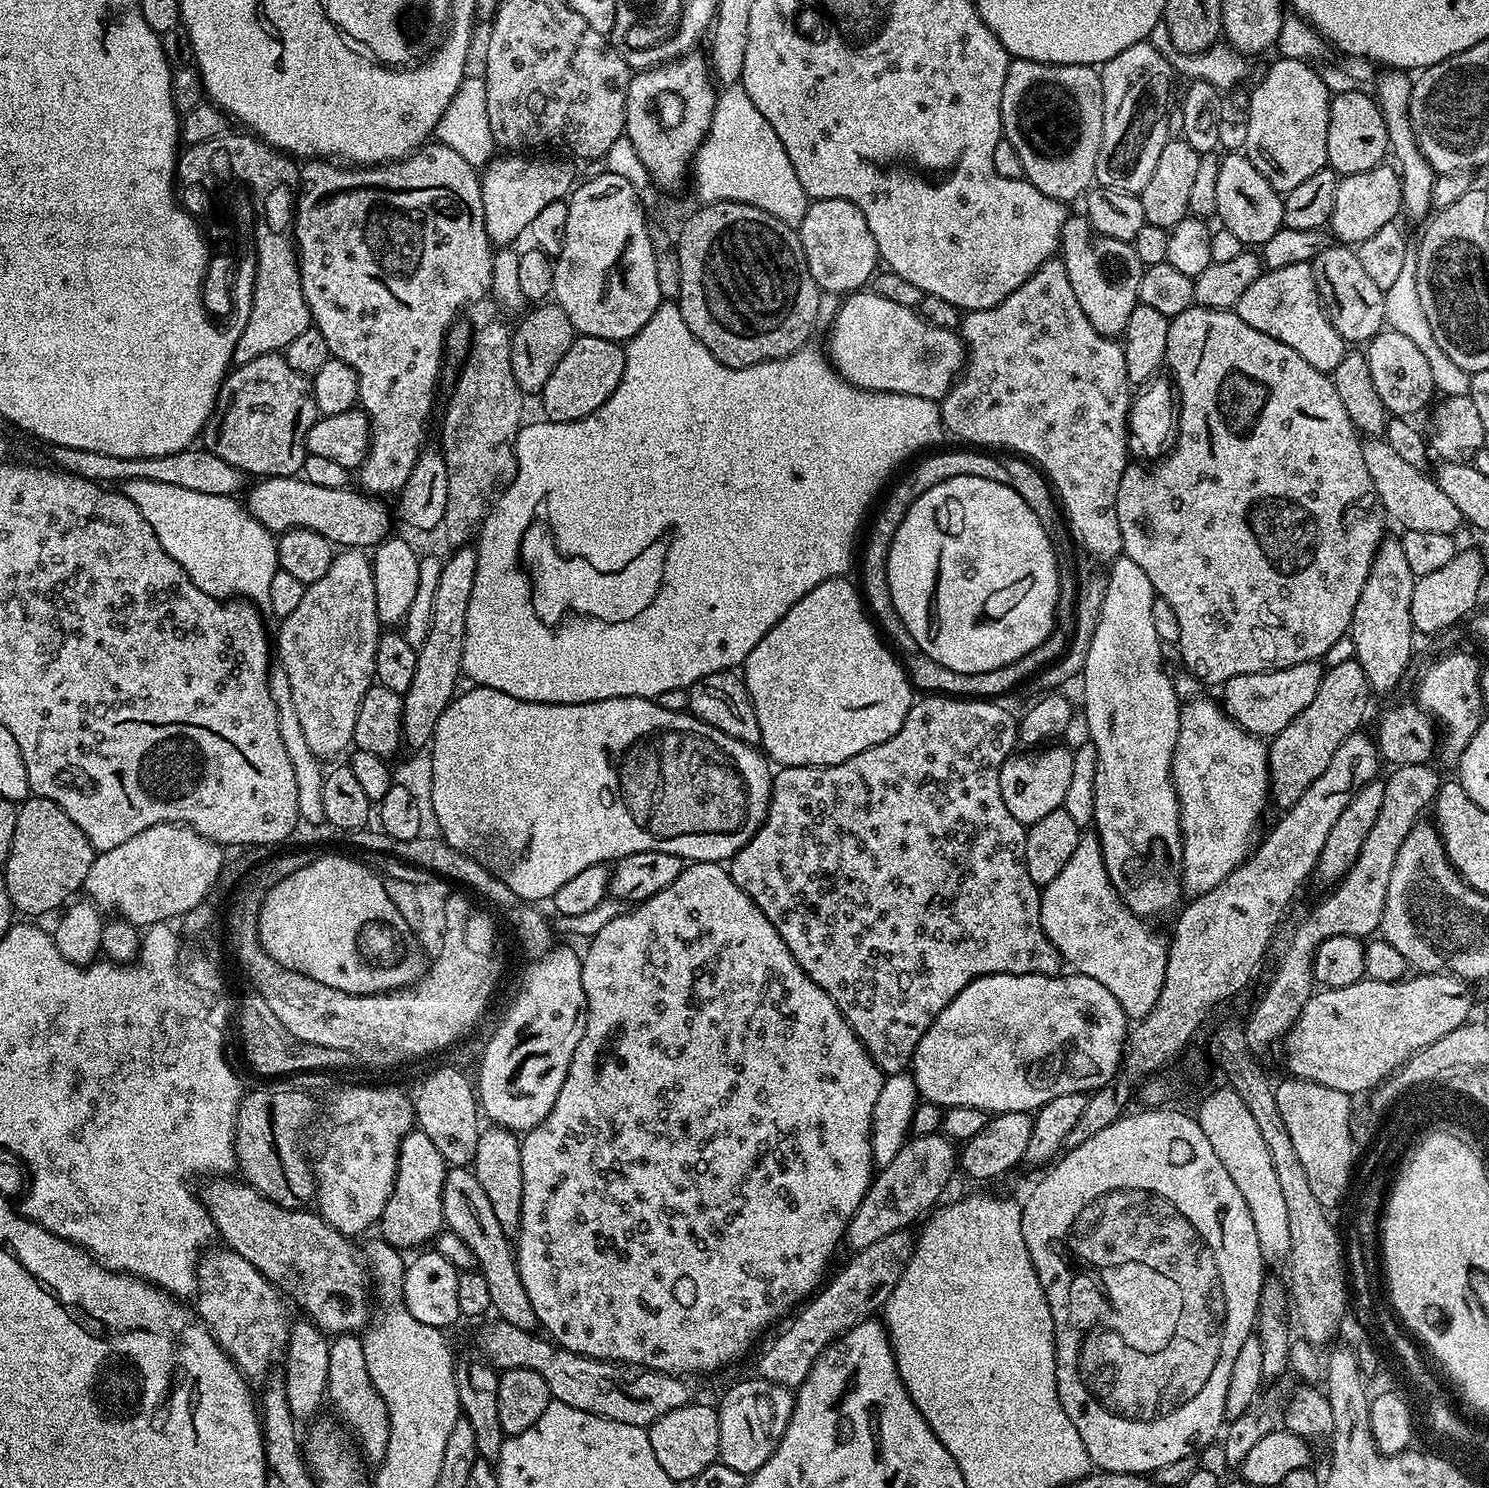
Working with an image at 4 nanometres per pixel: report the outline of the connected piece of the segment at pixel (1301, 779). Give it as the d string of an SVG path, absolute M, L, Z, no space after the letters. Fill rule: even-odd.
M1355 658L1339 663L1325 671L1318 694L1314 694L1310 706L1306 706L1306 710L1302 710L1302 714L1298 714L1298 718L1286 726L1286 730L1271 737L1268 744L1270 796L1280 810L1286 810L1298 802L1314 778L1319 778L1322 770L1330 766L1334 750L1338 750L1350 733L1363 725L1360 723L1368 712L1368 699L1373 699L1373 696L1366 674Z

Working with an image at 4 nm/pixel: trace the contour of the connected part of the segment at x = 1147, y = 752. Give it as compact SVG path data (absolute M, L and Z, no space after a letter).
M1123 554L1112 561L1106 575L1106 599L1082 673L1084 724L1088 727L1087 739L1096 751L1094 834L1100 839L1106 874L1116 893L1135 916L1149 918L1160 916L1172 907L1175 909L1182 897L1184 838L1180 830L1180 799L1176 797L1176 787L1172 784L1172 755L1180 733L1182 706L1175 683L1164 668L1164 648L1155 633L1153 602L1156 595L1153 584L1146 572Z

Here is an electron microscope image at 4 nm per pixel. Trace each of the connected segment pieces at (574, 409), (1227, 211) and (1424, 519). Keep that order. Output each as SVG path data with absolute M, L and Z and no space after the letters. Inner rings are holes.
M577 335L576 340L566 350L562 362L554 366L554 374L546 378L542 393L544 399L543 415L554 422L574 422L594 414L622 382L624 369L624 348L615 340Z
M1236 152L1230 153L1228 157L1225 155L1218 166L1216 216L1223 228L1235 234L1245 246L1263 246L1278 229L1284 227L1284 201L1281 193L1270 186L1254 162L1250 162L1248 156Z
M1365 439L1362 443L1362 458L1366 462L1366 471L1370 473L1370 482L1374 482L1381 506L1391 519L1393 516L1401 524L1401 529L1426 530L1452 536L1459 530L1460 524L1465 523L1463 514L1442 491L1442 486L1438 486L1425 469L1410 466L1399 454L1394 454L1387 440Z

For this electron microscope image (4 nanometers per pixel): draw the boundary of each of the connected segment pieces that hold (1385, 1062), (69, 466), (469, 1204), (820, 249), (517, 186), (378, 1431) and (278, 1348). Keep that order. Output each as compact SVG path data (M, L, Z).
M1430 972L1412 974L1394 982L1365 978L1350 986L1313 991L1306 1006L1302 1006L1302 1014L1282 1041L1284 1060L1292 1071L1289 1073L1297 1080L1318 1082L1349 1094L1367 1093L1387 1080L1412 1053L1430 1046L1430 1042L1450 1034L1450 1030L1462 1026L1469 1019L1472 996L1468 988L1469 985L1456 976Z
M44 444L44 456L49 465L61 472L69 472L83 480L112 482L108 480L149 480L150 482L166 482L169 486L186 486L186 490L198 490L198 494L218 494L235 497L249 487L249 477L238 466L230 466L218 454L209 452L203 446L184 448L178 454L166 454L158 458L114 458L114 454L98 454L90 450L78 450L74 446L58 446Z
M464 1166L449 1169L443 1184L443 1216L447 1229L458 1234L474 1254L476 1268L482 1278L486 1278L495 1315L510 1322L510 1326L533 1331L537 1327L536 1315L534 1306L530 1306L530 1298L526 1298L526 1286L522 1286L522 1278L518 1274L513 1241L502 1230L486 1193L482 1186L478 1186L471 1169Z
M842 198L812 200L798 231L806 254L806 266L810 266L810 274L821 293L851 294L871 281L878 259L876 243L862 210L858 210L854 202Z
M504 154L501 160L498 158L493 159L491 163L483 169L482 175L480 176L480 189L482 190L482 210L484 211L484 221L486 222L486 234L489 240L492 241L493 245L496 246L508 246L504 244L512 244L520 235L527 233L531 229L534 218L538 218L539 212L545 208L545 206L550 206L550 202L558 202L559 200L565 199L571 193L574 185L577 183L578 177L576 177L577 165L573 163L571 159L560 158L564 160L531 160L531 155L528 154Z
M339 1333L329 1343L329 1373L327 1395L343 1422L356 1434L359 1451L367 1460L379 1463L385 1456L389 1436L389 1416L386 1404L374 1388L364 1357L362 1338L355 1333Z
M221 1249L212 1253L209 1258L208 1255L201 1257L197 1264L197 1294L194 1298L194 1308L201 1323L218 1341L220 1348L235 1362L237 1368L247 1379L258 1380L266 1376L275 1363L283 1357L287 1347L290 1319L288 1320L284 1308L285 1301L279 1289L273 1287L256 1267L246 1261L246 1258L232 1249Z

